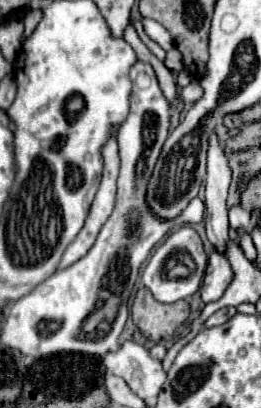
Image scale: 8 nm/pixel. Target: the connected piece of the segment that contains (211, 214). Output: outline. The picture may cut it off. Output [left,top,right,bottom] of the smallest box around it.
[205,132,231,252]

